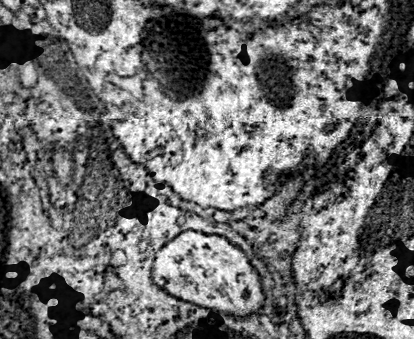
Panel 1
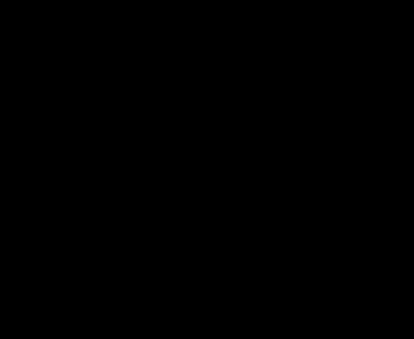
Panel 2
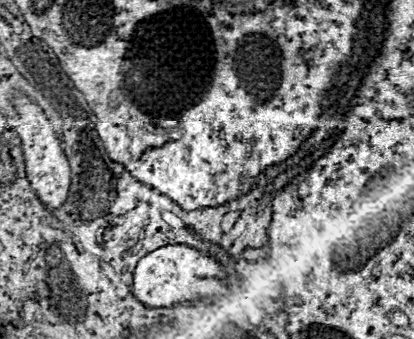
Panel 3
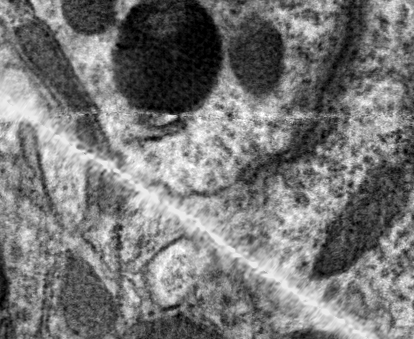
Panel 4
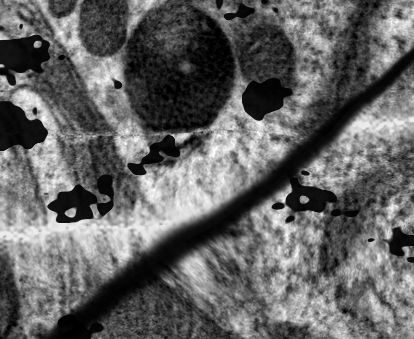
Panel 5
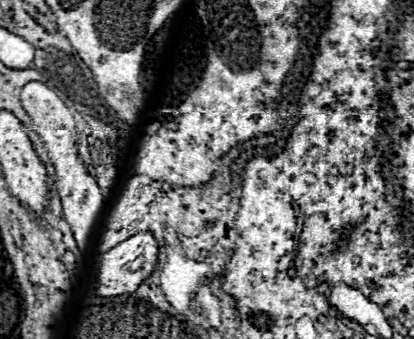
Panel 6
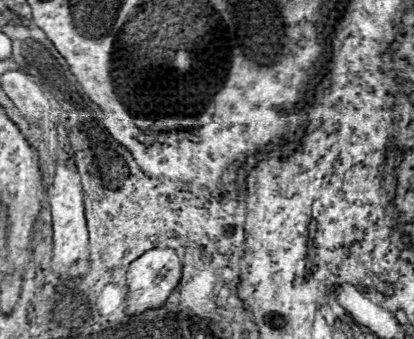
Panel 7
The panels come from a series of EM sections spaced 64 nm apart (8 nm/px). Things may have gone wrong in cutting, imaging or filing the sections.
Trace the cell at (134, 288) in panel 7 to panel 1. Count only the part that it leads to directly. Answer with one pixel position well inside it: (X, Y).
(210, 272)

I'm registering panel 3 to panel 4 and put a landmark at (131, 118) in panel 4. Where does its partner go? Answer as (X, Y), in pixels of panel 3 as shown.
(130, 127)

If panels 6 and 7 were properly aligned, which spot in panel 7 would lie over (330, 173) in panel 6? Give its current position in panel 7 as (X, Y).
(344, 177)

